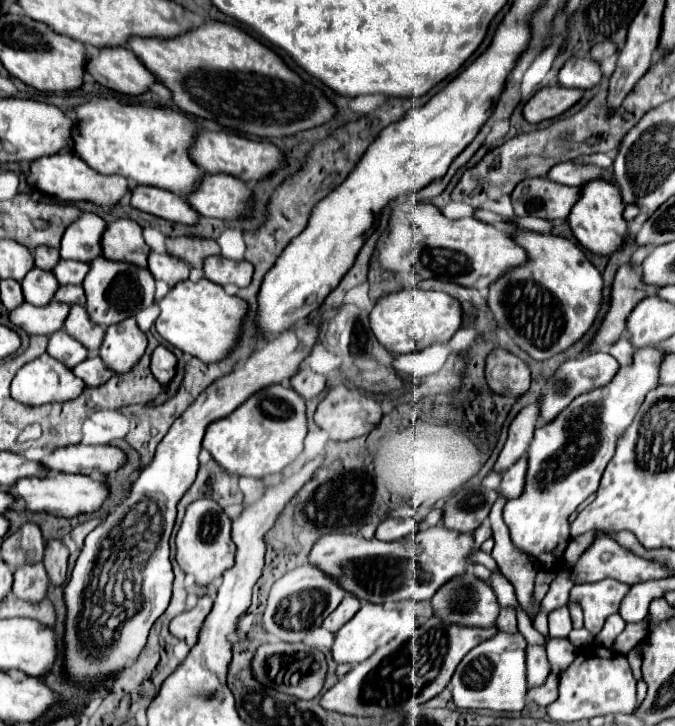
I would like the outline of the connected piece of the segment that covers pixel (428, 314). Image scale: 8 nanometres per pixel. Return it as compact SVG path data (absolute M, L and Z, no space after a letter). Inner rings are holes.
M404 288L384 296L370 312L370 328L378 342L392 354L420 352L432 344L448 344L462 328L462 308L456 298L442 292L426 292L420 288Z

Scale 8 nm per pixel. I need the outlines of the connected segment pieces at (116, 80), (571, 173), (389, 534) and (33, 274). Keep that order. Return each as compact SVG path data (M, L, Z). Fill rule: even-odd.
M122 46L90 50L84 70L98 84L130 96L146 92L154 82L154 76L144 68L144 64Z
M572 162L556 164L554 168L548 170L546 178L552 182L558 182L558 184L566 184L566 186L582 186L584 182L588 182L592 178L604 178L604 180L614 182L610 170L602 170L596 166L578 166Z
M386 518L376 528L376 538L384 540L384 542L394 542L394 540L402 540L404 536L410 536L416 528L418 528L418 522L412 518L402 518L402 520Z
M34 266L22 280L24 300L30 304L36 304L36 306L44 306L44 304L48 304L48 300L52 300L58 286L60 284L58 284L56 276L52 276L52 272Z

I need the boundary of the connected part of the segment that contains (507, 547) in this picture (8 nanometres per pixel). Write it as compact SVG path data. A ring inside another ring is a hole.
M496 488L498 498L490 510L490 524L492 524L492 532L494 532L494 550L492 550L492 558L496 560L496 564L500 566L502 574L512 582L514 590L516 590L516 600L522 606L522 610L528 616L538 616L542 610L540 602L534 602L534 578L536 578L536 564L520 554L512 542L510 542L510 534L508 528L502 520L502 508L506 504L506 498L500 494L500 490Z

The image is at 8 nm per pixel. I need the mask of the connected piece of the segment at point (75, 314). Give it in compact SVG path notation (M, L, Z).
M80 304L70 306L70 314L64 320L64 328L72 338L82 342L86 348L90 348L92 354L96 352L96 348L100 348L100 340L104 338L104 328L92 322L86 308Z

